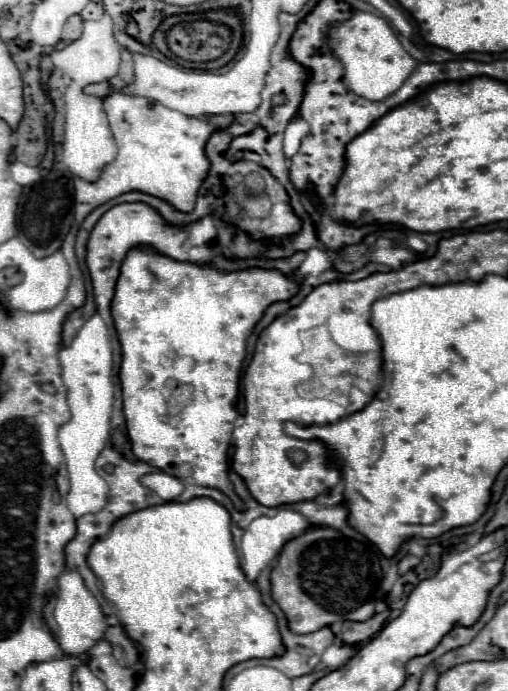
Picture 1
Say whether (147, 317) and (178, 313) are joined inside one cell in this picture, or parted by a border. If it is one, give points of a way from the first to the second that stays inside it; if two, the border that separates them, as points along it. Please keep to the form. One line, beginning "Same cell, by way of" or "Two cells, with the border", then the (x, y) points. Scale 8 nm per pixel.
Same cell, by way of (162, 320)

